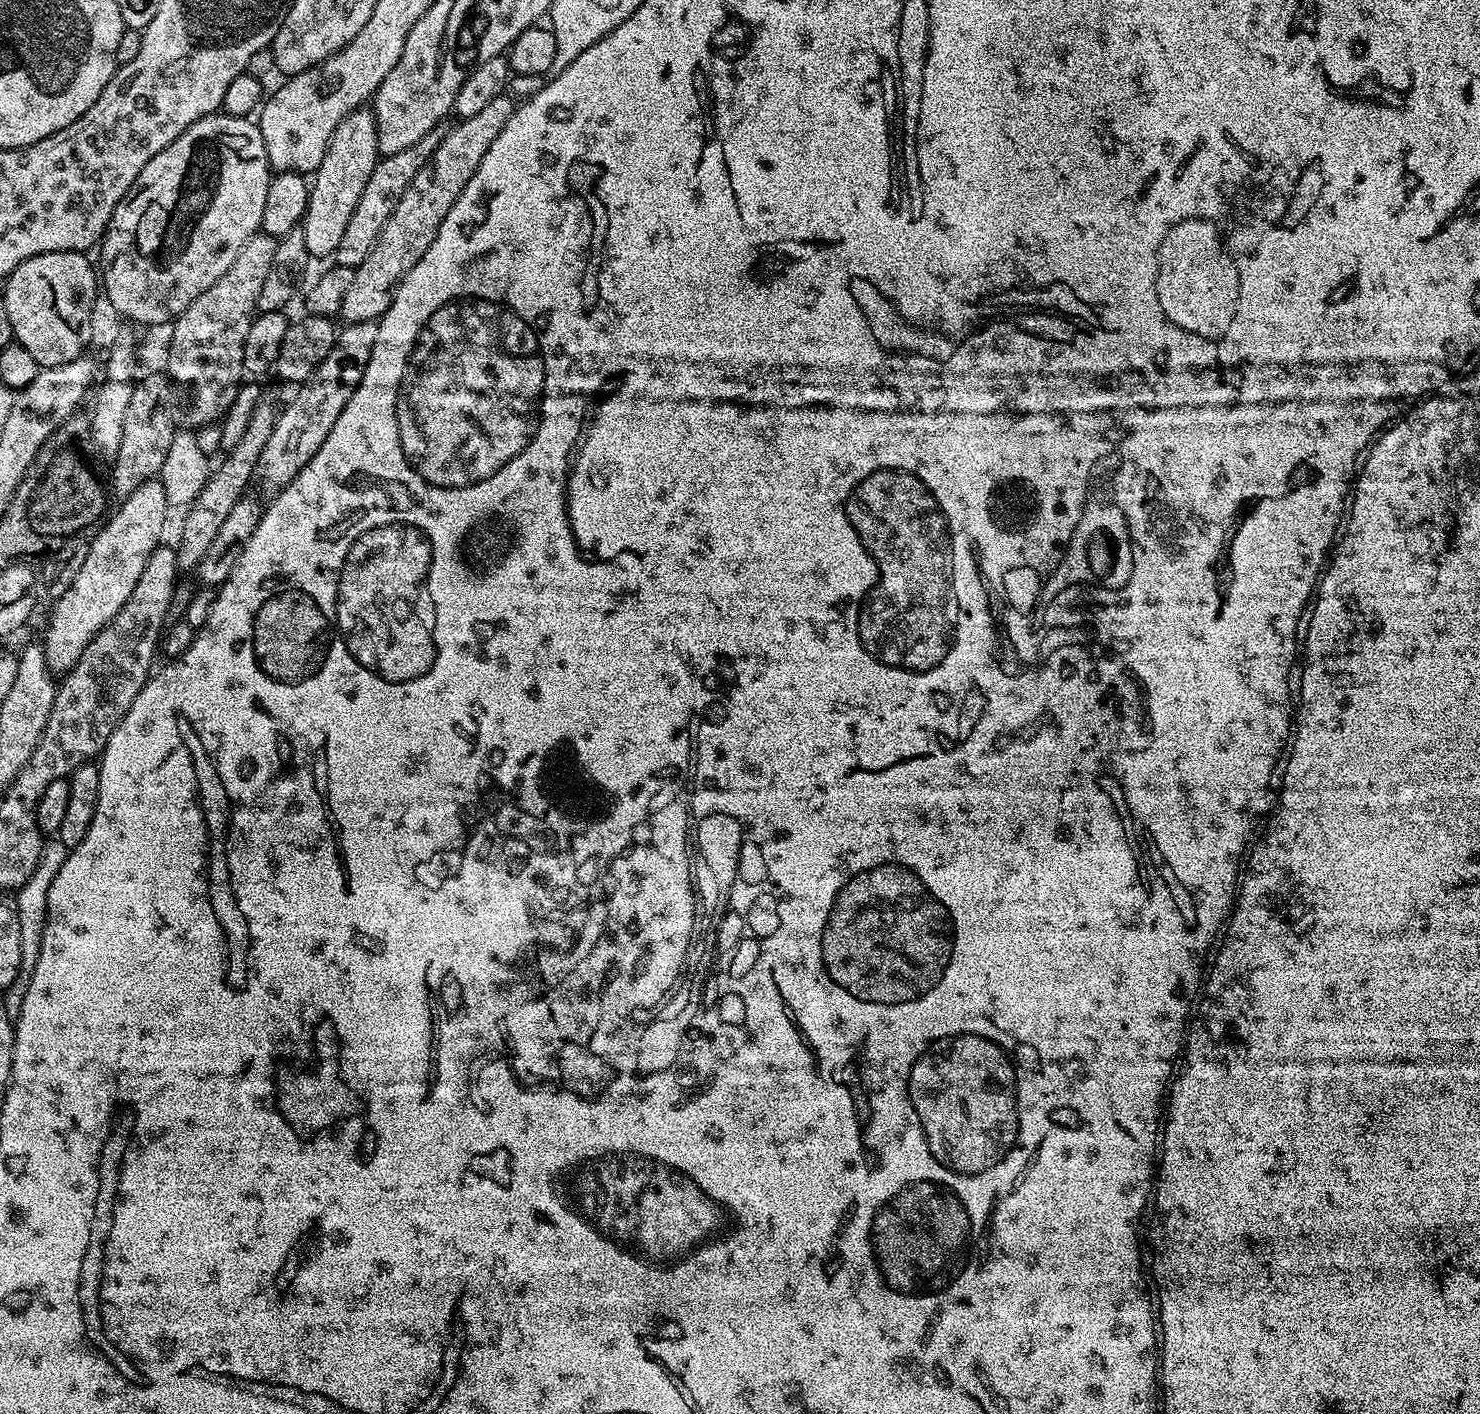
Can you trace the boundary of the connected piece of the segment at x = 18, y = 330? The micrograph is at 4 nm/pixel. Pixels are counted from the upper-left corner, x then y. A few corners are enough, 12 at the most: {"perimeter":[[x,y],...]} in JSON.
{"perimeter":[[31,256],[3,281],[15,343],[41,368],[85,355],[98,272]]}

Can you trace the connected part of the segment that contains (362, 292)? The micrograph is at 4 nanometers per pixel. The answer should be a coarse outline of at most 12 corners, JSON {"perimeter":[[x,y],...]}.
{"perimeter":[[505,94],[445,131],[338,316],[379,321],[512,117]]}

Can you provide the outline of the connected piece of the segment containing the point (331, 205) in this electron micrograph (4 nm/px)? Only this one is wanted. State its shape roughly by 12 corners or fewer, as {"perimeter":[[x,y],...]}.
{"perimeter":[[361,106],[334,130],[299,227],[309,257],[335,257],[379,159]]}

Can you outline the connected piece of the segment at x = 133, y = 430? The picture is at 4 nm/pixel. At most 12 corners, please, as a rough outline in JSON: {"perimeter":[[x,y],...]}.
{"perimeter":[[163,371],[133,385],[110,492],[159,477],[174,433]]}

